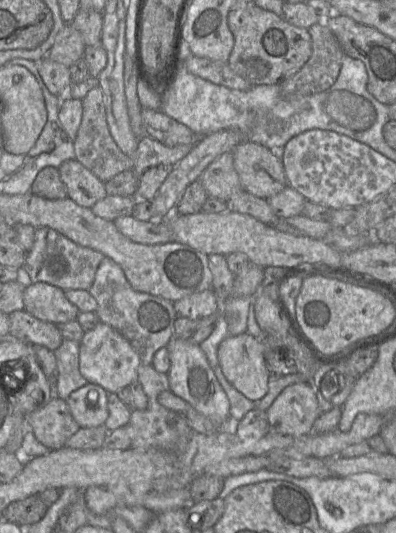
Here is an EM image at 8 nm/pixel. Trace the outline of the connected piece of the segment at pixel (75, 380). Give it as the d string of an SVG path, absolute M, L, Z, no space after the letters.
M63 339L53 354L58 369L55 396L66 400L73 391L88 383L79 372L79 342Z

